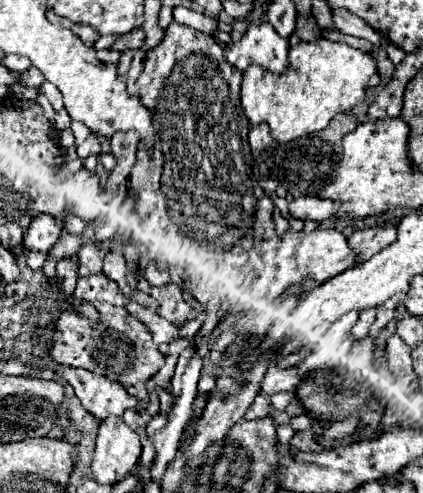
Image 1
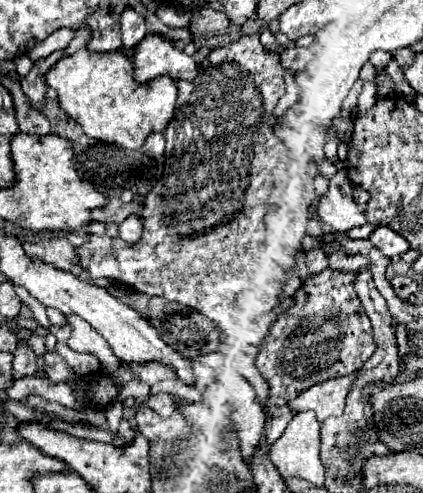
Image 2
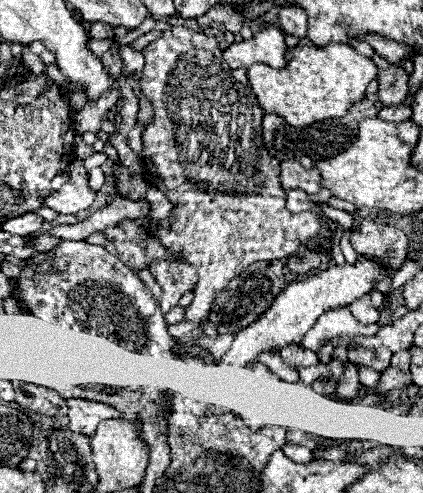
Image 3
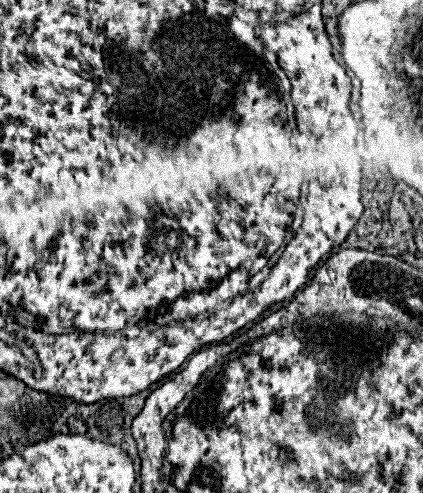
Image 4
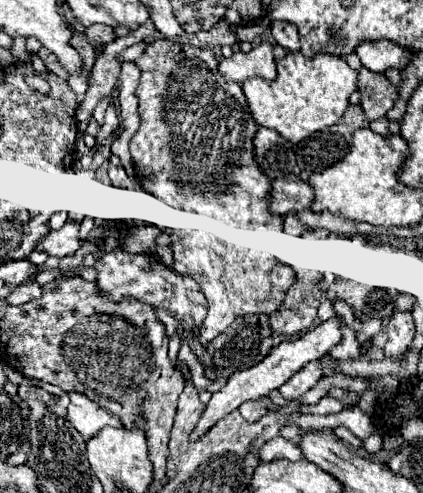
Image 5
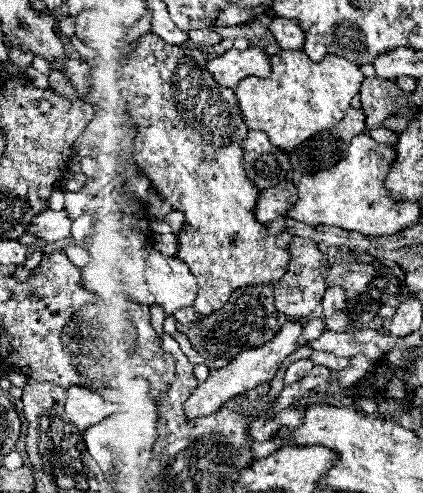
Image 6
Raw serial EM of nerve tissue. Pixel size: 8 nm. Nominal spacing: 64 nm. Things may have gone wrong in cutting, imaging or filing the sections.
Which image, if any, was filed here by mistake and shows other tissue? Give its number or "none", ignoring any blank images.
4

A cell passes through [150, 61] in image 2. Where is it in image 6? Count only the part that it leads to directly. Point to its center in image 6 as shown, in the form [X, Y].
[235, 65]

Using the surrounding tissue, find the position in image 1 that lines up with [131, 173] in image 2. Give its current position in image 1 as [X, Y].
[281, 170]

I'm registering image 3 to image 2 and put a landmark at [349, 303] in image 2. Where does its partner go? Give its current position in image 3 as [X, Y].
[67, 274]

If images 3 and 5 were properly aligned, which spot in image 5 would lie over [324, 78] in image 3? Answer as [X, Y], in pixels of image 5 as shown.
[317, 86]

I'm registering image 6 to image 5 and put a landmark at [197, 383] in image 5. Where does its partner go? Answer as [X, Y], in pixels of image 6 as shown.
[193, 358]

